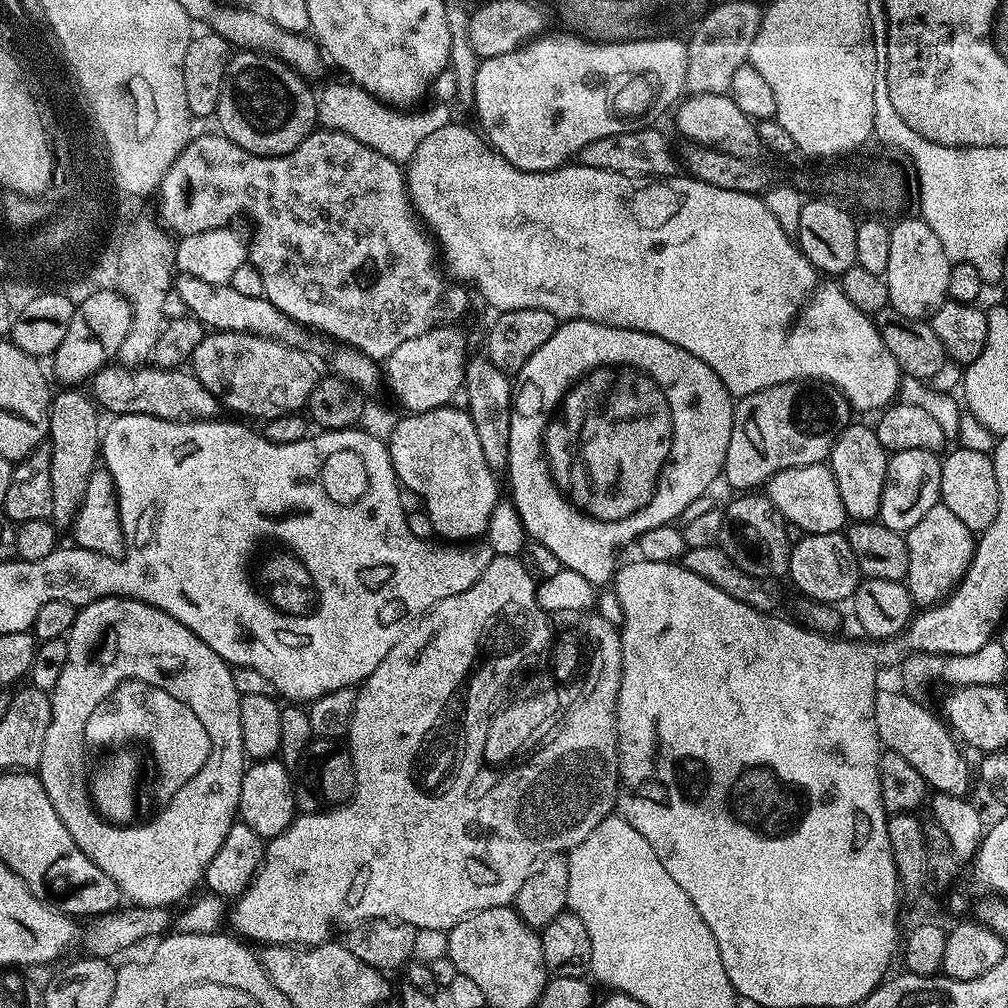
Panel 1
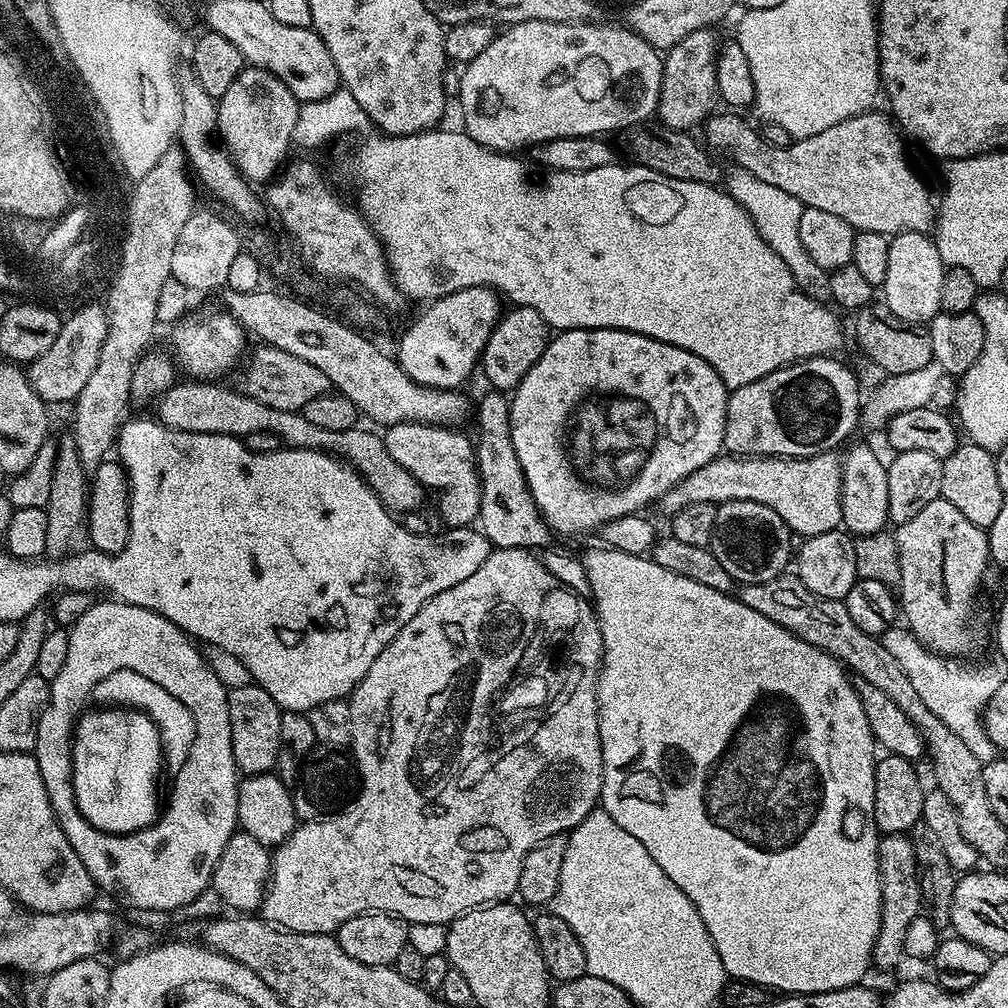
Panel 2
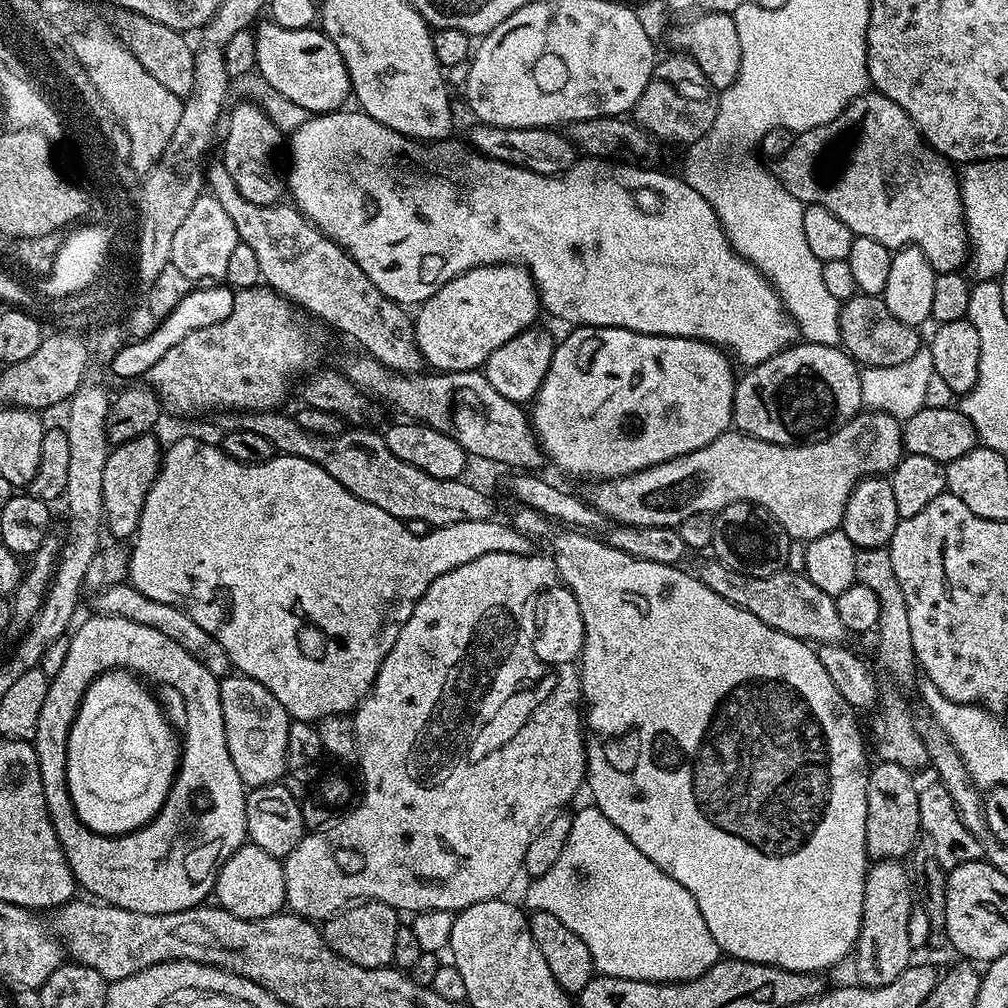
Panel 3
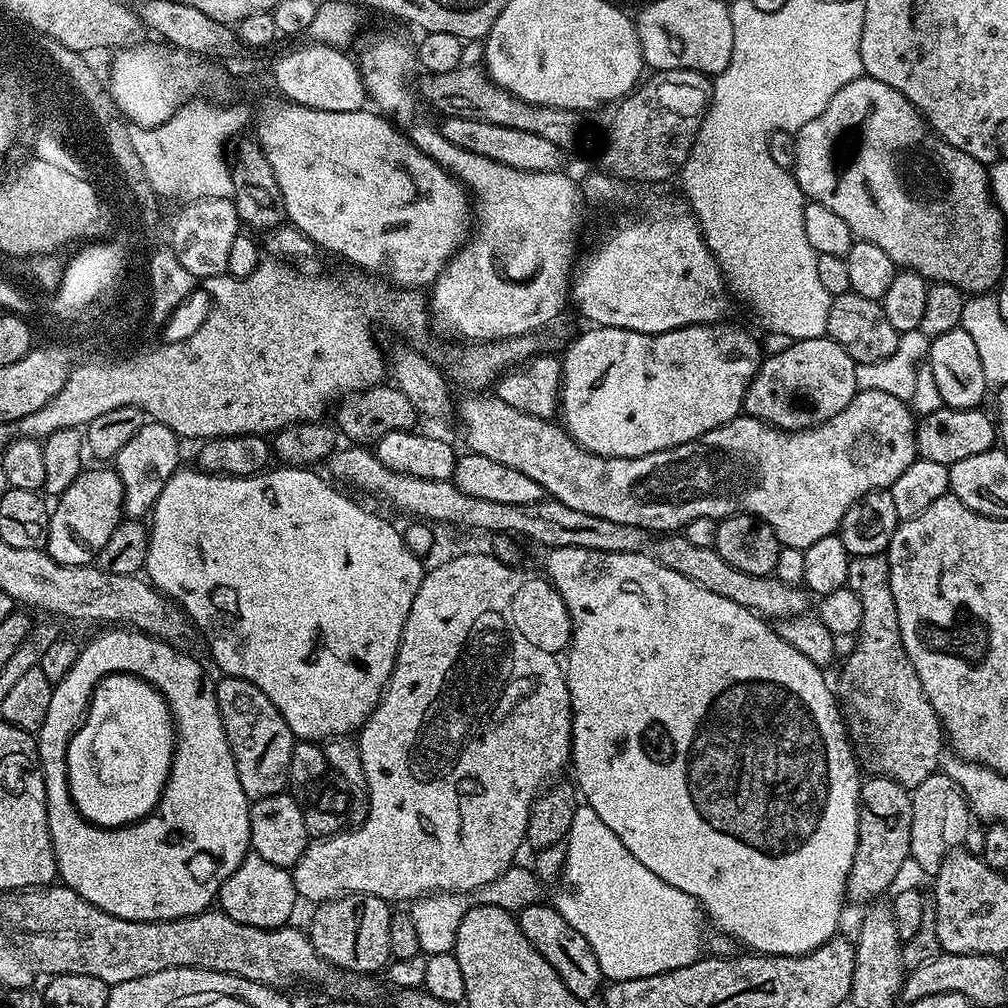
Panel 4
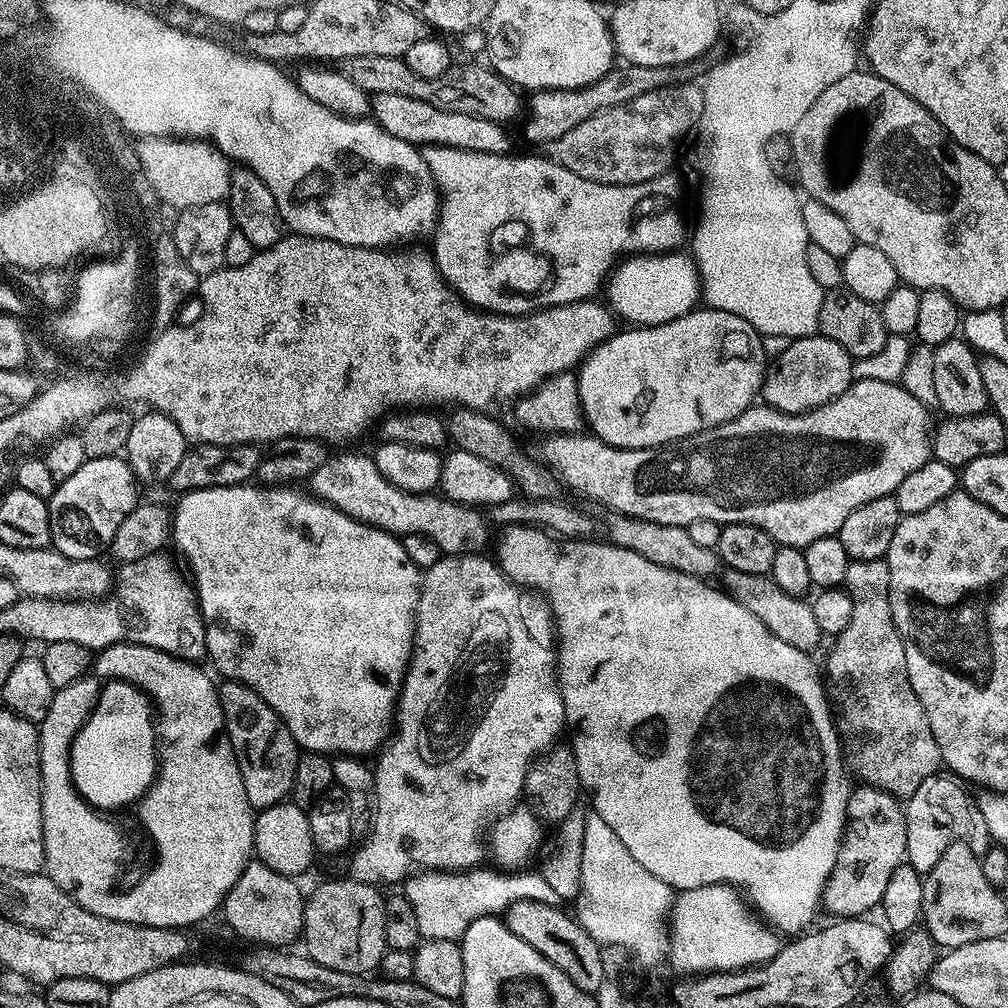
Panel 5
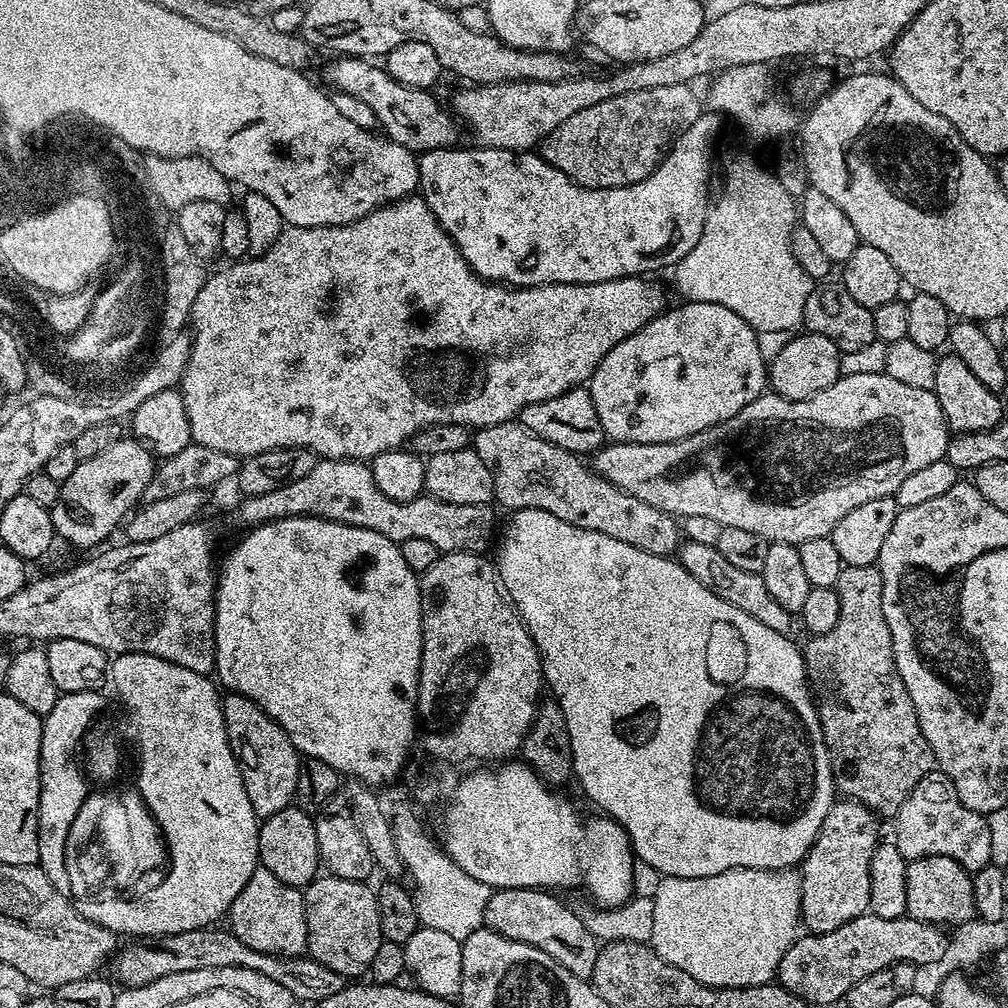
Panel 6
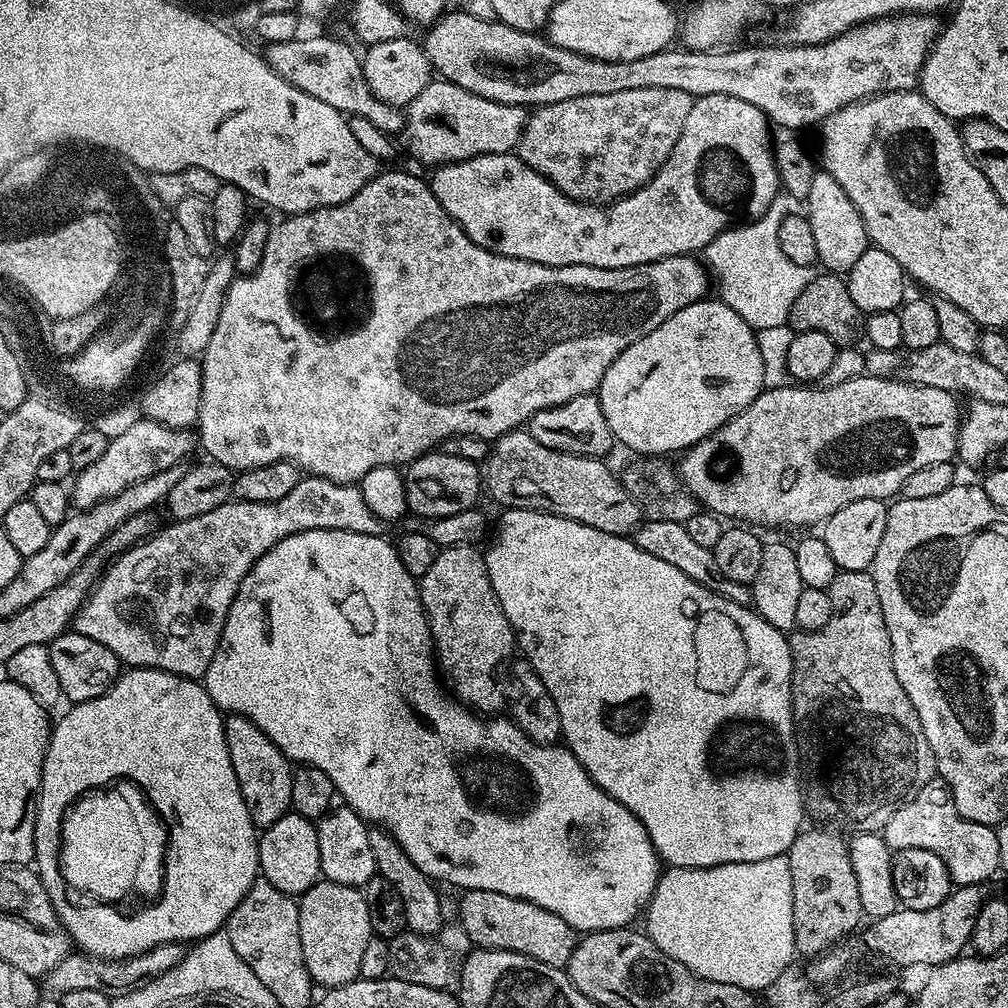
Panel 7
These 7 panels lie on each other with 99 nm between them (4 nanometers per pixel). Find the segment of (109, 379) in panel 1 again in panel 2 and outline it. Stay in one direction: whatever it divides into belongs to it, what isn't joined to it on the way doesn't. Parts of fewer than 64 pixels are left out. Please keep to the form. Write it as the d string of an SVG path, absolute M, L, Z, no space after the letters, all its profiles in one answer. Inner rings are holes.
M188 378L167 388L158 401L160 407L159 423L179 432L197 432L198 434L222 434L237 438L252 438L257 432L274 434L280 439L281 445L289 448L305 448L315 452L329 453L349 464L363 476L383 502L385 508L393 514L415 512L423 509L426 489L390 454L384 445L383 435L375 436L367 432L363 426L350 430L322 430L322 426L314 426L303 411L274 410L274 406L266 406L266 402L258 402L258 398L250 398L242 390L235 387L223 388L220 382L197 382Z

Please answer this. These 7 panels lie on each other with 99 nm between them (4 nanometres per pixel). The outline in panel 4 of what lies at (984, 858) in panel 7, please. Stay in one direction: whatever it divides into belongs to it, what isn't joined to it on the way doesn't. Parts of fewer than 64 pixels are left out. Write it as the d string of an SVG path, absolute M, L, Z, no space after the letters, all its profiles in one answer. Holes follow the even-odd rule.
M934 774L926 778L926 782L919 784L917 788L911 789L912 798L912 821L910 822L910 856L916 860L918 866L927 874L935 874L942 866L944 859L948 857L949 852L959 849L963 846L969 852L977 854L984 850L984 828L981 821L972 815L968 808L968 799L964 797L960 787L957 786L949 776L943 774Z

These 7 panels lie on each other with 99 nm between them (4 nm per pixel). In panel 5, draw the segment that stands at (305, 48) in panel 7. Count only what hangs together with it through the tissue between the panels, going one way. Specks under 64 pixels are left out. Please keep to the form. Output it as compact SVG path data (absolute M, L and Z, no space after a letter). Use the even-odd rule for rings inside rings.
M398 90L375 93L370 100L370 112L375 123L390 134L394 134L394 138L402 138L417 146L437 144L492 154L509 151L508 136L500 129L503 127L497 121L474 114L458 114L454 110L439 108L430 102L402 94Z

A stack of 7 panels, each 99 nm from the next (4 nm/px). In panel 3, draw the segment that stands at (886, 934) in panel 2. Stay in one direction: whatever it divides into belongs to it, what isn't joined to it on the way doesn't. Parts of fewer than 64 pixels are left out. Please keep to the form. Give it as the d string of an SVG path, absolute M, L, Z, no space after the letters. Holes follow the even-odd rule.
M878 860L869 867L868 876L864 880L864 901L862 902L862 922L860 933L856 939L854 960L856 956L856 976L865 988L881 988L890 986L898 974L902 974L913 963L914 950L910 946L910 933L906 931L906 922L914 907L912 901L912 884L908 881L908 872L903 863L894 860Z

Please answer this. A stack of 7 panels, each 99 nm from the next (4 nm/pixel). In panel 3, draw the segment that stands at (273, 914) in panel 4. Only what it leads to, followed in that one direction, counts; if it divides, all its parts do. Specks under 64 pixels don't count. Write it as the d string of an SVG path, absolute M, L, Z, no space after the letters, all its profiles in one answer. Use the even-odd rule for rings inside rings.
M245 842L222 866L216 879L214 900L219 907L224 908L234 918L261 920L276 916L286 904L286 878L281 860L274 854L266 854L259 846Z

